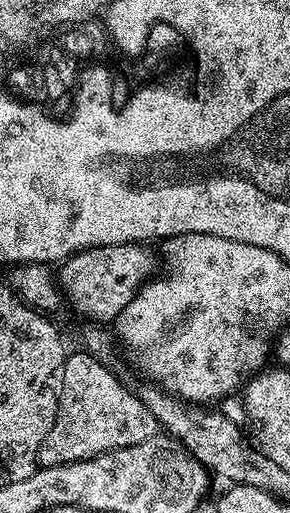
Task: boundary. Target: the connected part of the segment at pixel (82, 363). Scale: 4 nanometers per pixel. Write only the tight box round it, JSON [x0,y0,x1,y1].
[42,349,157,467]

